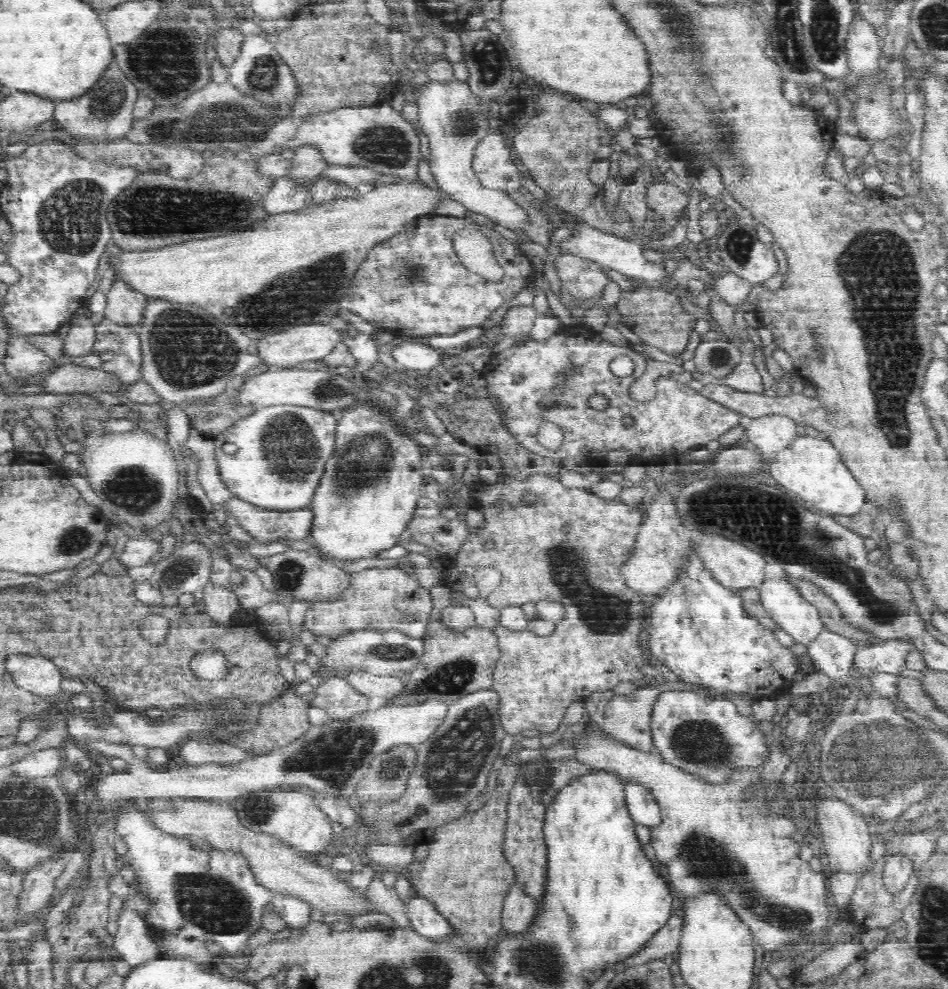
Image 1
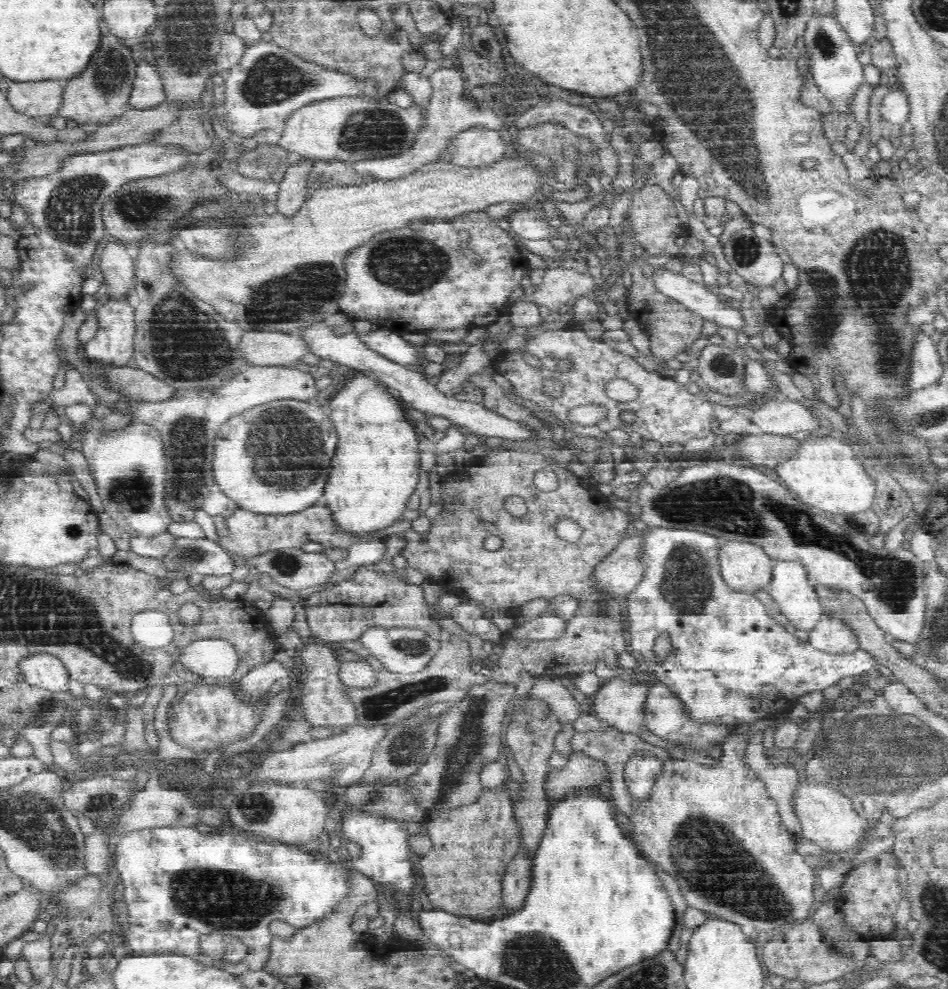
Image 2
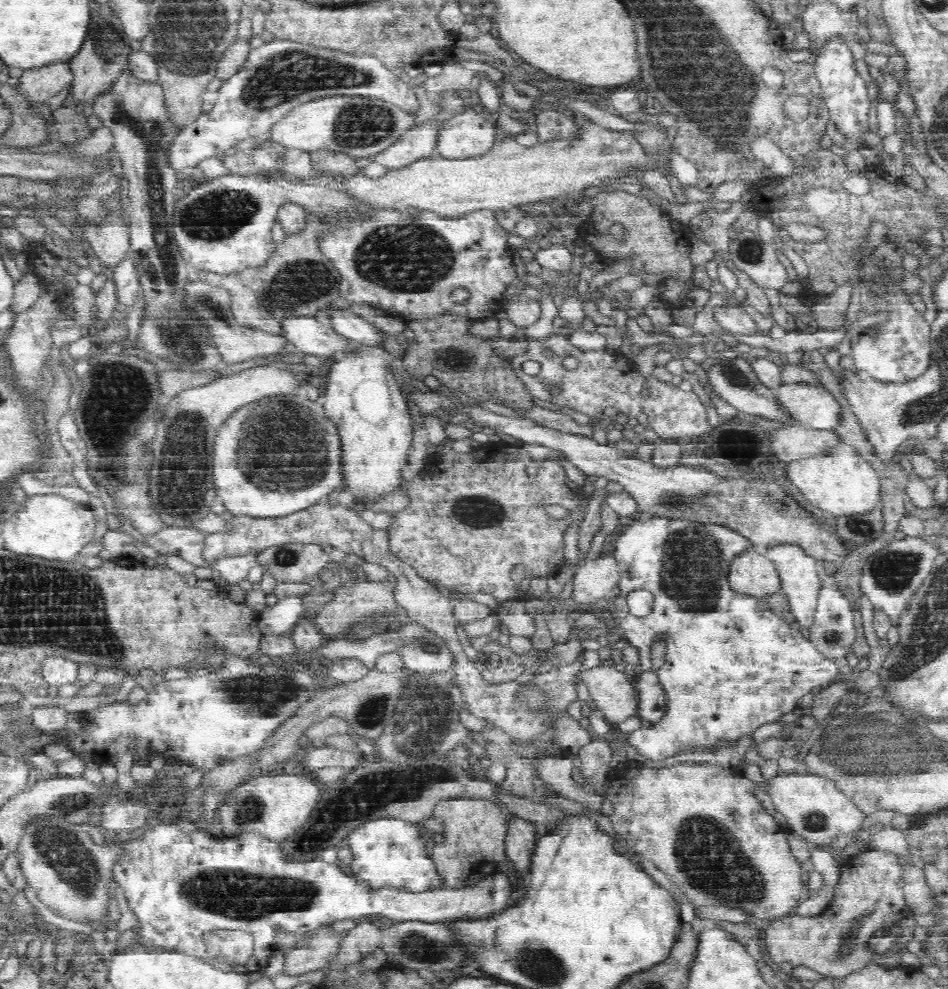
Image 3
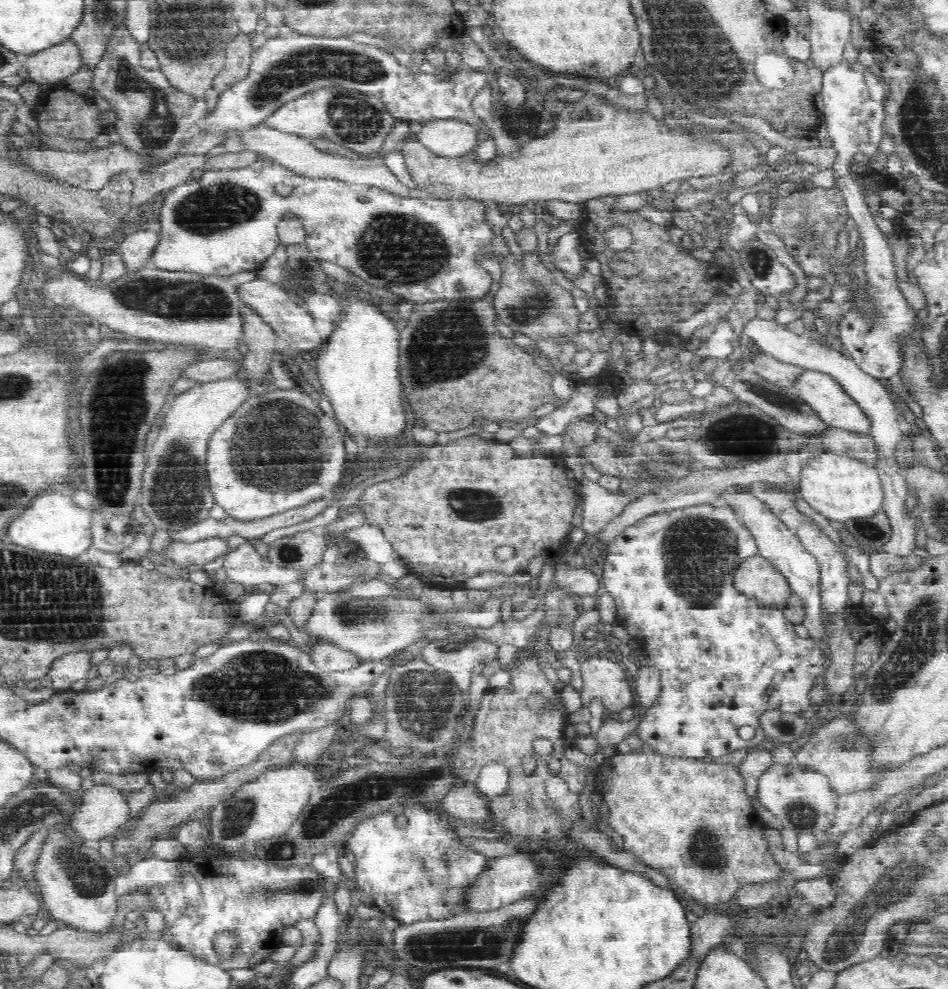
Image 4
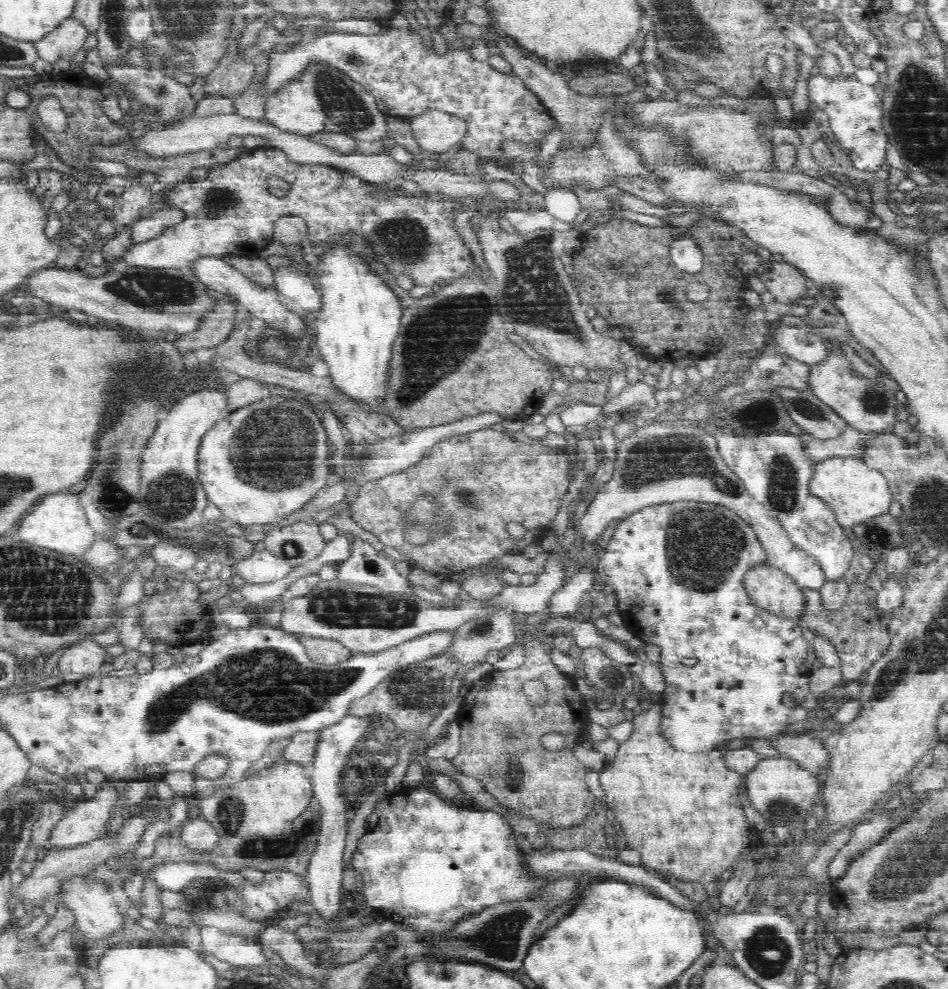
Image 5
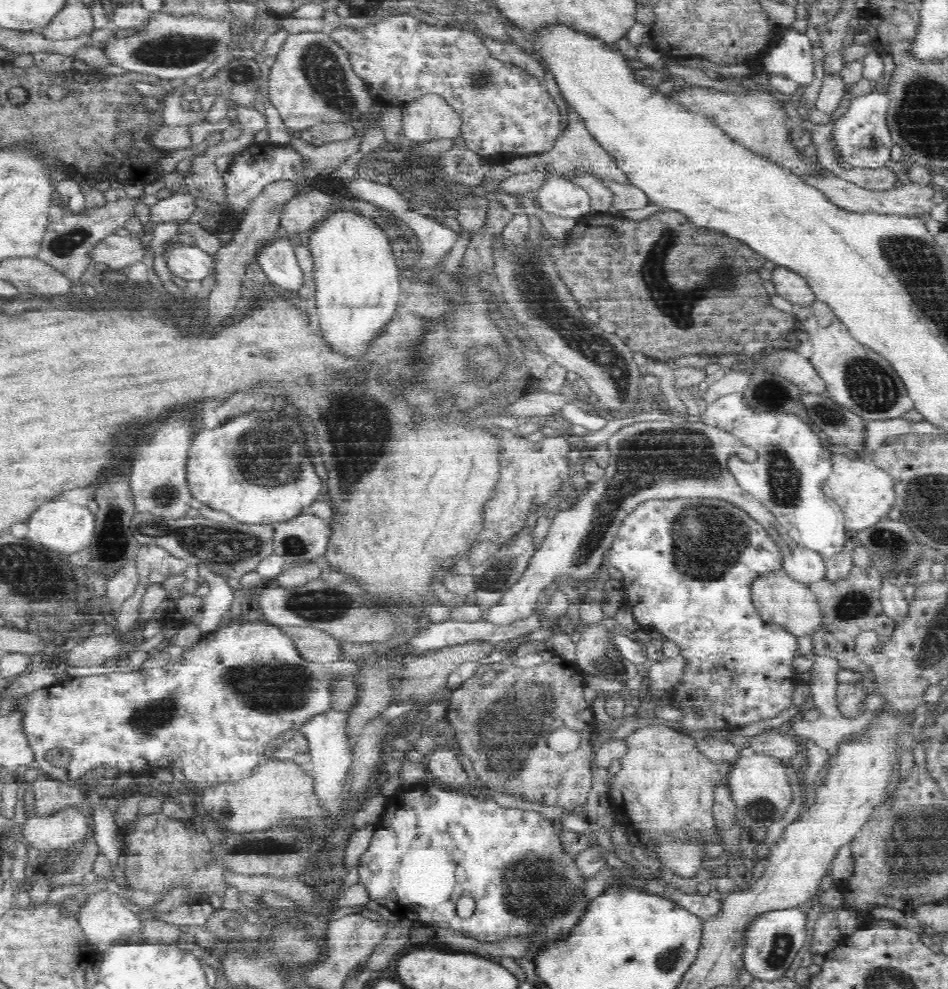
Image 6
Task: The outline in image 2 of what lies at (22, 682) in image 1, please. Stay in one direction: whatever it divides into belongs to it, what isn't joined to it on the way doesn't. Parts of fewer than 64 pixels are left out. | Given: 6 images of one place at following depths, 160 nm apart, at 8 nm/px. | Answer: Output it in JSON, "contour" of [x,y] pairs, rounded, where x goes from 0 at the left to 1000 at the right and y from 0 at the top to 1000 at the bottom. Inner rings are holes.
{"contour":[[[42,660],[23,669],[28,689],[55,701],[72,697],[76,679],[60,663]]]}

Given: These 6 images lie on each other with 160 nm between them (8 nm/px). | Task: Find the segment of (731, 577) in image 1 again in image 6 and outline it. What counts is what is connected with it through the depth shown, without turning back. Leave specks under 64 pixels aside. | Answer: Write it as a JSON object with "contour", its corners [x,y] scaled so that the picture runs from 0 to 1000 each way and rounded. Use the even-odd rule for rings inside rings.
{"contour":[[[827,576],[802,583],[793,594],[794,612],[800,623],[810,632],[827,636],[840,645],[857,643],[868,633],[868,623],[861,602],[849,592],[835,586]]]}

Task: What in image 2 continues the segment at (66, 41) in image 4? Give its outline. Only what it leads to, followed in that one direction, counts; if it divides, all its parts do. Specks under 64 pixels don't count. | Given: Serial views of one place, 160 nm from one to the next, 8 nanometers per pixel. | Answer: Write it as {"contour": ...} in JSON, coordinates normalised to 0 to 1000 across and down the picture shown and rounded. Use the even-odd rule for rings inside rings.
{"contour":[[[70,80],[15,82],[4,89],[12,106],[31,118],[59,116],[66,102]]]}

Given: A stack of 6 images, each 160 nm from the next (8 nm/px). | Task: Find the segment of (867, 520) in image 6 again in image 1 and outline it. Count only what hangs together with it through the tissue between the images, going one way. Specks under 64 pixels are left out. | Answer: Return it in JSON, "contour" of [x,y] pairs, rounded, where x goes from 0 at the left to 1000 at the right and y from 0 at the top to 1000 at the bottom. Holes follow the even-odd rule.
{"contour":[[[844,437],[844,441],[840,442],[829,453],[818,458],[815,462],[810,470],[810,477],[823,491],[840,497],[850,508],[850,514],[861,512],[865,520],[882,522],[882,524],[899,522],[916,515],[910,491],[888,467],[881,450],[866,440],[857,442]]]}

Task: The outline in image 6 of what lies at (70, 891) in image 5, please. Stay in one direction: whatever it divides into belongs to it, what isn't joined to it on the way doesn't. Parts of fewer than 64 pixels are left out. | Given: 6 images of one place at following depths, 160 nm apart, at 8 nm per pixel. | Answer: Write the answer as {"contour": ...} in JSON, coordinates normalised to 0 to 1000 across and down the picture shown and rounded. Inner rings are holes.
{"contour":[[[108,901],[96,909],[83,922],[83,933],[92,950],[105,965],[124,953],[127,948],[139,946],[153,937],[152,930],[148,930],[124,905]]]}

